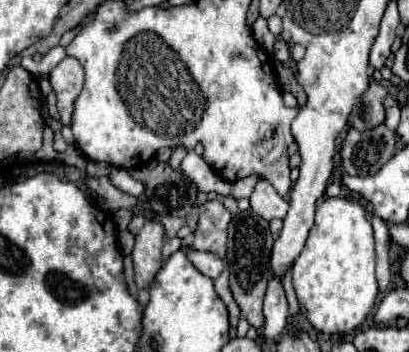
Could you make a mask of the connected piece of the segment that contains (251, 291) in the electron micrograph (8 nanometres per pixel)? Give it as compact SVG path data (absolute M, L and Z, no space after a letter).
M253 209L237 213L229 223L229 241L227 241L227 263L229 263L229 287L241 309L241 317L249 321L255 329L263 325L263 295L267 289L267 281L271 277L269 255L273 247L273 235L269 231L269 223L259 217Z

